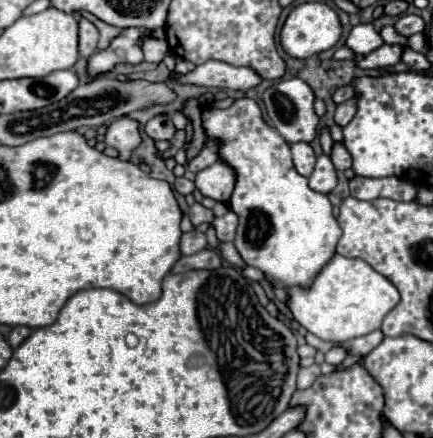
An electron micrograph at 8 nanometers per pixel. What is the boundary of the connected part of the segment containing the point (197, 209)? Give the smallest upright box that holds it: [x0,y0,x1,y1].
[189,202,215,226]

